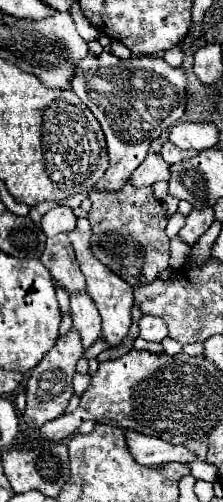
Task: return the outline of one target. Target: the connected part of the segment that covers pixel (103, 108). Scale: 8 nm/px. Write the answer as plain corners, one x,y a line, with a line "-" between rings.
102,50
100,54
88,52
88,56
76,64
76,72
70,80
70,90
76,92
78,98
92,110
106,136
110,168
106,170
104,178
98,182
98,190
118,190
140,166
140,162
148,154
150,142
160,138
164,130
172,128
186,110
186,74
180,68
172,68
162,58
154,56
136,56
120,60
106,50

